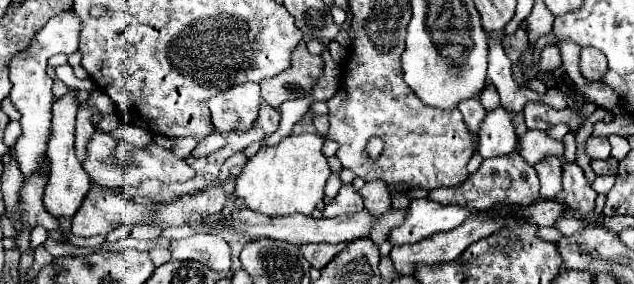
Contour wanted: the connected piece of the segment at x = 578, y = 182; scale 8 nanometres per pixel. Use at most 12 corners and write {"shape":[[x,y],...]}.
{"shape":[[564,162],[562,200],[582,220],[602,226],[596,192],[578,164]]}

